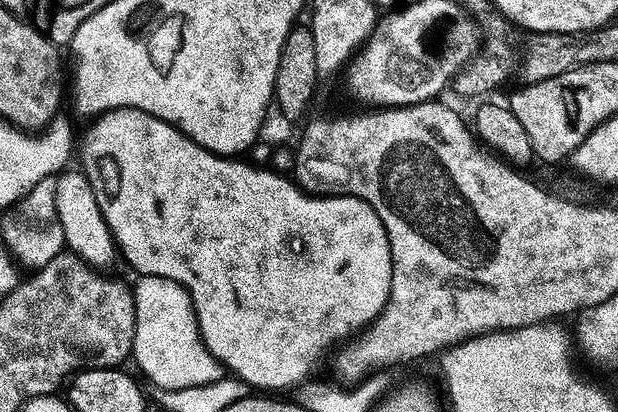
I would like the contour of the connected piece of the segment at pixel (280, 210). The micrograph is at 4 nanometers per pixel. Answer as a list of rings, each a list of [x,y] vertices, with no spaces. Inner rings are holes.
[[[119,108],[116,112],[104,112],[92,124],[95,125],[88,130],[87,137],[84,140],[82,137],[81,140],[81,168],[96,192],[104,221],[108,223],[122,257],[126,257],[139,271],[137,273],[140,277],[156,276],[169,279],[187,290],[195,304],[200,334],[208,350],[228,373],[243,380],[252,390],[258,390],[263,394],[287,394],[283,392],[290,393],[302,388],[314,377],[311,375],[322,366],[323,359],[331,351],[334,353],[340,346],[366,333],[379,319],[379,315],[387,309],[393,286],[391,243],[381,218],[377,218],[375,211],[364,200],[352,196],[312,196],[311,193],[303,191],[294,179],[270,167],[254,168],[253,165],[246,164],[246,159],[243,158],[215,156],[209,150],[197,146],[197,142],[190,140],[183,132],[178,132],[172,124],[153,118],[136,108]]]

